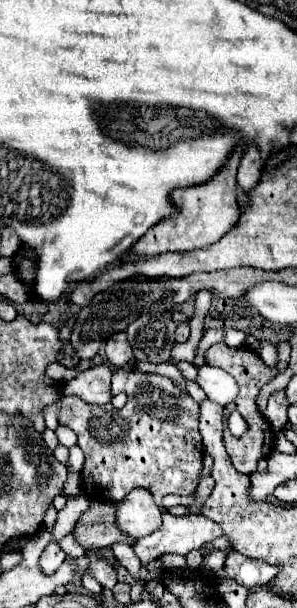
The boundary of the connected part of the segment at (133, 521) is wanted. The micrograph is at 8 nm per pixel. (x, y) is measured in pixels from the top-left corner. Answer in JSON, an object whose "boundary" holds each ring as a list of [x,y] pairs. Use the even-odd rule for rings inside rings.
{"boundary":[[[136,488],[126,496],[126,500],[118,504],[116,522],[118,528],[128,536],[142,538],[160,528],[162,511],[156,506],[150,490]]]}

